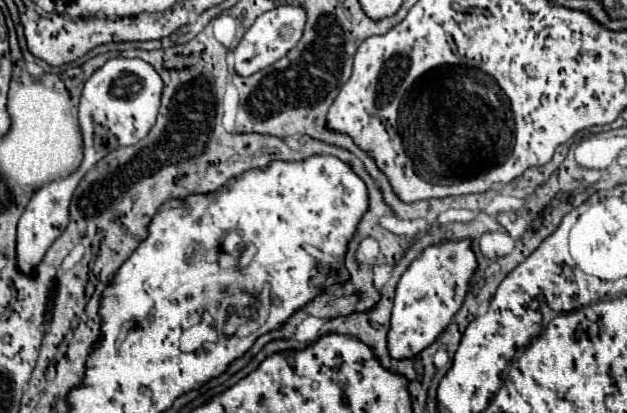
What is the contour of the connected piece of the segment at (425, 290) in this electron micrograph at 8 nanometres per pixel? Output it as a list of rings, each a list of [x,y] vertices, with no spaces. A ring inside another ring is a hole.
[[[470,239],[440,241],[436,245],[428,245],[422,255],[410,263],[410,267],[398,281],[392,307],[388,333],[392,357],[418,355],[422,349],[434,343],[434,339],[450,325],[450,321],[462,307],[476,269],[478,261]]]

